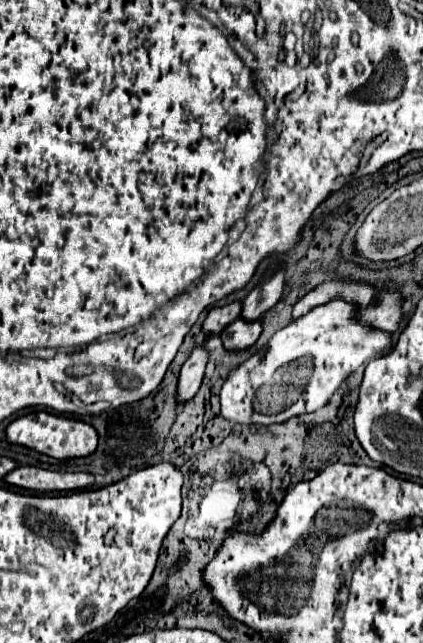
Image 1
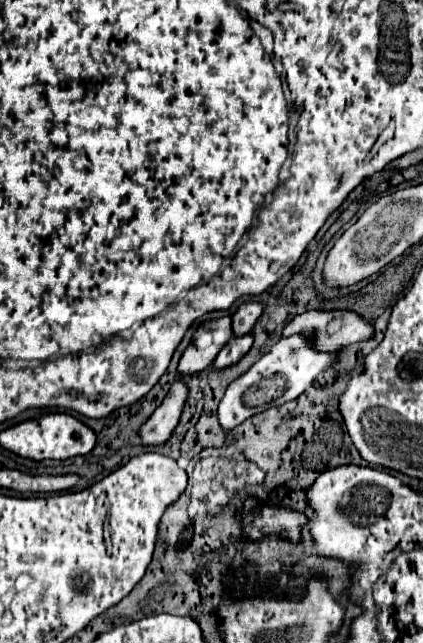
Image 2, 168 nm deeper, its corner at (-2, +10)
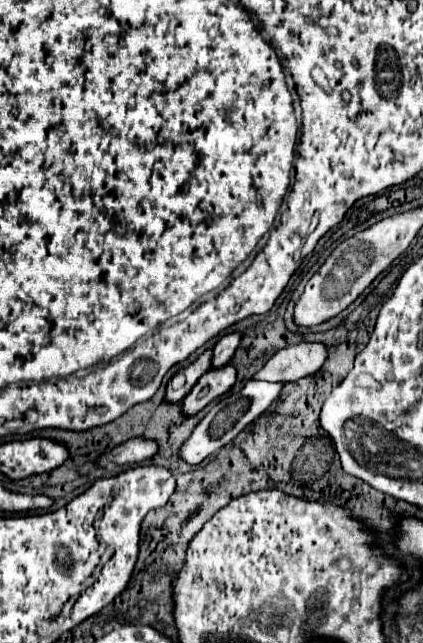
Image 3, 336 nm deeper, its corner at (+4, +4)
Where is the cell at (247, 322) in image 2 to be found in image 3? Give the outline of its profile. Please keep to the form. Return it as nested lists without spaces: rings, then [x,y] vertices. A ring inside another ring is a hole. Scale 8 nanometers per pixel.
[[[230,332],[230,334],[224,334],[216,346],[214,346],[214,356],[212,356],[212,366],[224,366],[232,360],[236,348],[240,344],[240,334],[238,332]]]

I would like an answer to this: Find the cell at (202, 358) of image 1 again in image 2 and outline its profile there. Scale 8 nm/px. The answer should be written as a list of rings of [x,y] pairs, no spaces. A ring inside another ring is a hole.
[[[176,378],[176,384],[172,384],[160,408],[156,408],[156,412],[146,420],[144,428],[140,428],[138,436],[142,446],[162,446],[168,442],[180,420],[180,412],[184,406],[184,392],[188,392],[188,388],[184,388],[184,382]]]

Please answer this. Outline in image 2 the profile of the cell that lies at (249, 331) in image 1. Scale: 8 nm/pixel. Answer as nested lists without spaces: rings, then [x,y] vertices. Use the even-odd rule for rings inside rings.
[[[246,334],[246,336],[242,336],[242,338],[236,338],[236,336],[234,336],[234,338],[218,352],[212,368],[214,368],[214,370],[230,368],[232,364],[236,364],[236,362],[250,350],[250,346],[252,346],[252,336],[250,336],[250,334]]]

